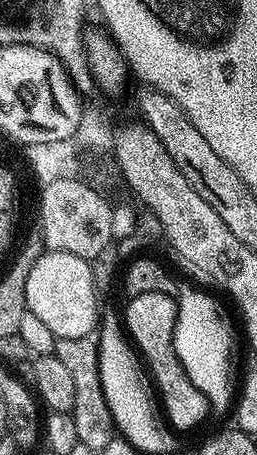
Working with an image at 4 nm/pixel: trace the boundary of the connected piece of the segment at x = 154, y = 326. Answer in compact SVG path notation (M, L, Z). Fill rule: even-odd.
M136 294L125 302L124 332L137 355L144 361L145 371L156 389L157 399L162 399L160 408L165 423L178 434L204 423L206 415L212 412L210 403L192 382L192 378L188 378L174 345L174 331L178 321L177 299L168 294Z

